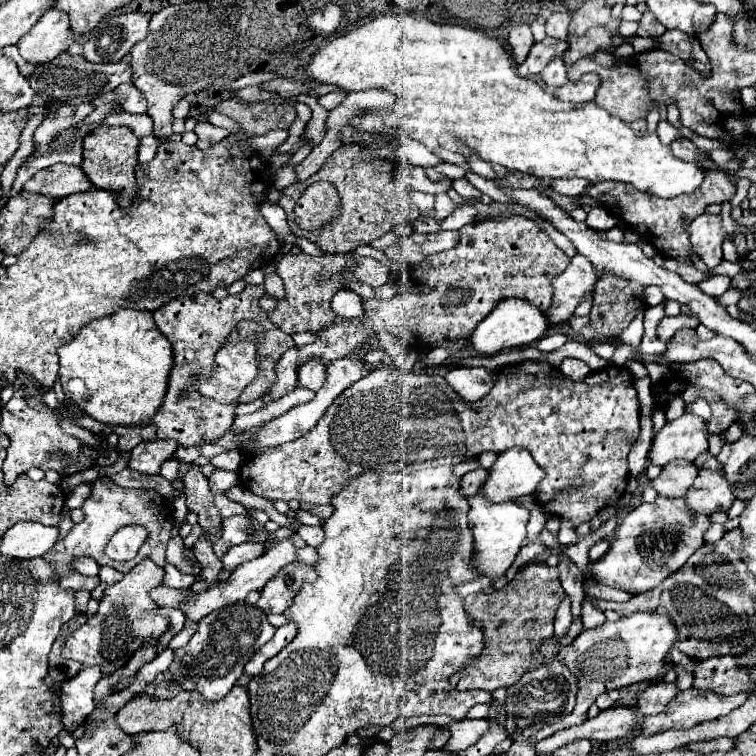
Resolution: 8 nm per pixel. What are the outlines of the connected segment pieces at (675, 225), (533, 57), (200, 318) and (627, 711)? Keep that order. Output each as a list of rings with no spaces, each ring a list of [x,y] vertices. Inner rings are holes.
[[[707,170],[705,182],[701,184],[701,190],[697,190],[697,194],[681,194],[675,198],[657,198],[645,192],[639,192],[635,186],[623,184],[623,182],[595,182],[585,190],[585,194],[597,198],[621,222],[625,222],[639,234],[649,234],[649,242],[665,258],[673,258],[677,262],[689,262],[689,264],[691,264],[689,260],[691,242],[689,242],[689,232],[687,232],[689,224],[693,222],[695,216],[703,214],[709,204],[729,202],[735,196],[735,192],[737,188],[729,180],[729,176],[723,172],[713,172],[713,170]]]
[[[545,38],[541,42],[535,42],[527,60],[523,64],[519,64],[519,74],[521,76],[533,76],[539,74],[545,64],[557,56],[561,56],[567,50],[567,40],[557,40],[557,38]]]
[[[249,284],[241,294],[227,296],[223,300],[213,298],[209,292],[197,292],[191,296],[173,298],[167,304],[163,304],[159,310],[153,312],[159,330],[167,336],[167,340],[173,346],[173,368],[169,374],[169,388],[165,394],[165,402],[161,404],[159,412],[153,418],[153,424],[157,426],[157,438],[173,438],[181,446],[193,446],[201,440],[217,440],[217,438],[221,438],[221,432],[225,432],[231,427],[235,418],[236,406],[217,406],[207,397],[201,395],[195,386],[197,386],[197,380],[205,380],[213,374],[215,354],[217,354],[219,346],[223,346],[223,342],[227,340],[231,330],[241,320],[257,322],[264,328],[263,342],[259,347],[259,354],[261,354],[260,375],[264,378],[251,382],[243,390],[241,398],[235,404],[253,402],[253,400],[261,398],[271,388],[271,385],[276,381],[275,364],[283,356],[283,352],[289,346],[293,346],[293,340],[291,340],[291,336],[277,330],[269,322],[267,314],[261,310],[259,300],[263,298],[263,294],[265,294],[263,286],[253,286],[253,284]],[[205,432],[219,432],[219,434],[205,434]]]
[[[615,706],[609,710],[603,710],[597,718],[591,718],[579,726],[559,730],[553,736],[537,742],[537,754],[553,752],[573,740],[587,738],[587,740],[599,740],[599,742],[611,742],[611,740],[623,740],[637,732],[639,714],[633,708]]]

